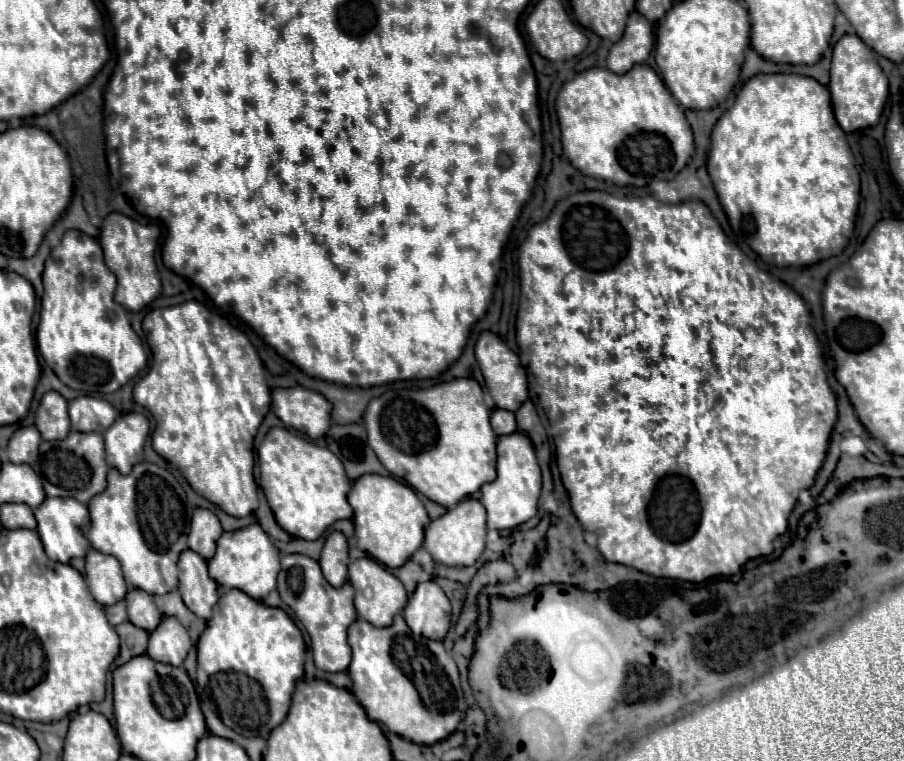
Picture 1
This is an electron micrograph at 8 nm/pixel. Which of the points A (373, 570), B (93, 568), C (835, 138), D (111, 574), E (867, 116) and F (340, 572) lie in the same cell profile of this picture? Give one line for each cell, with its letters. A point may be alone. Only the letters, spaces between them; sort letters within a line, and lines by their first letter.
A
B D
C
E
F

